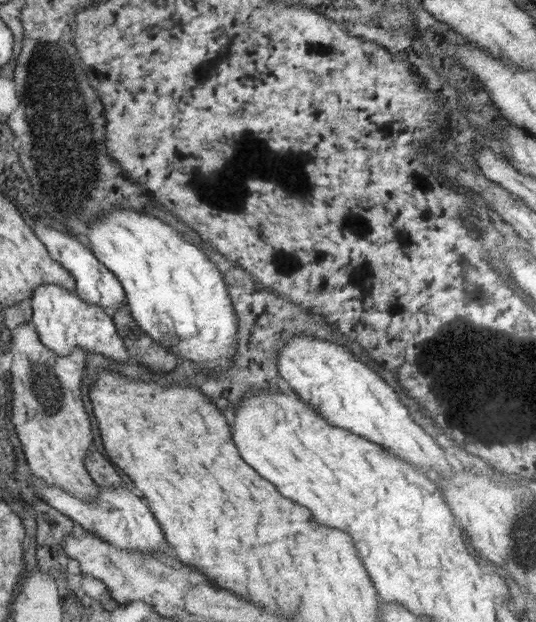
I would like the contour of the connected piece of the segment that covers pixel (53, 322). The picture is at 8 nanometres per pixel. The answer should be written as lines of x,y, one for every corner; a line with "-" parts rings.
59,284
43,285
33,295
34,324
41,334
44,343
57,351
57,355
65,357
69,352
83,348
85,353
101,353
118,362
125,361
127,348
116,328
115,318
103,307
86,302
76,291
68,290

